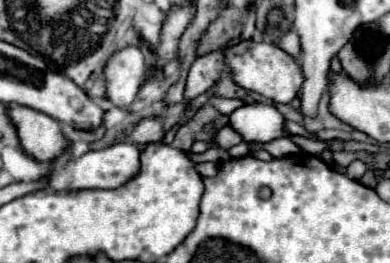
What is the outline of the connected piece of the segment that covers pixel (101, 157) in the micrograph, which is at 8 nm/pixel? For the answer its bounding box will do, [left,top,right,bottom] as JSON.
[47,142,139,190]

